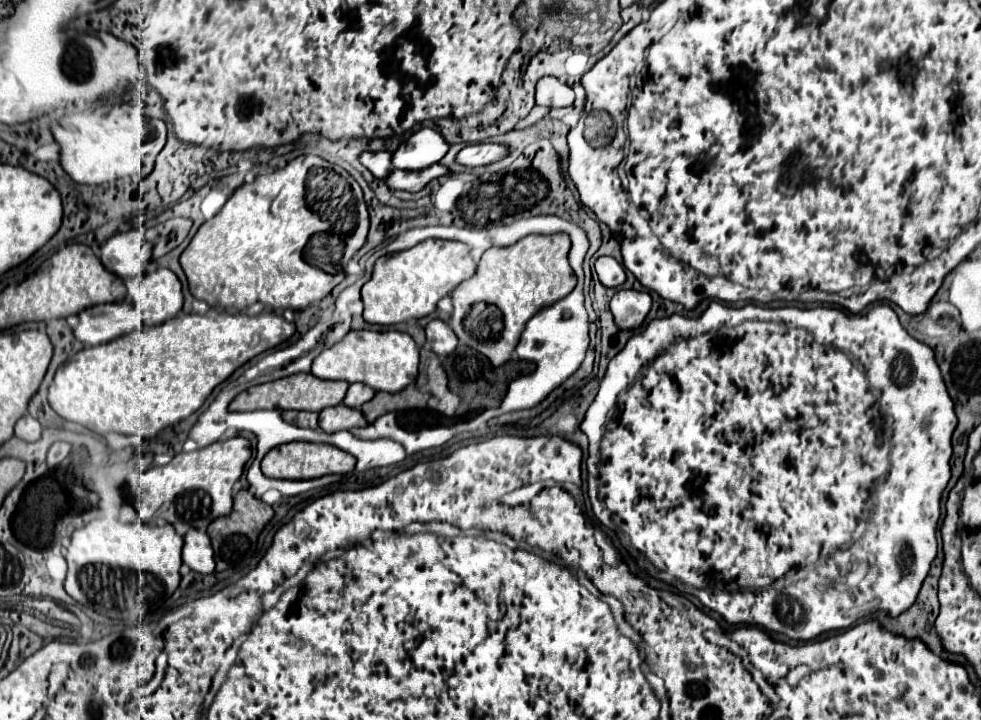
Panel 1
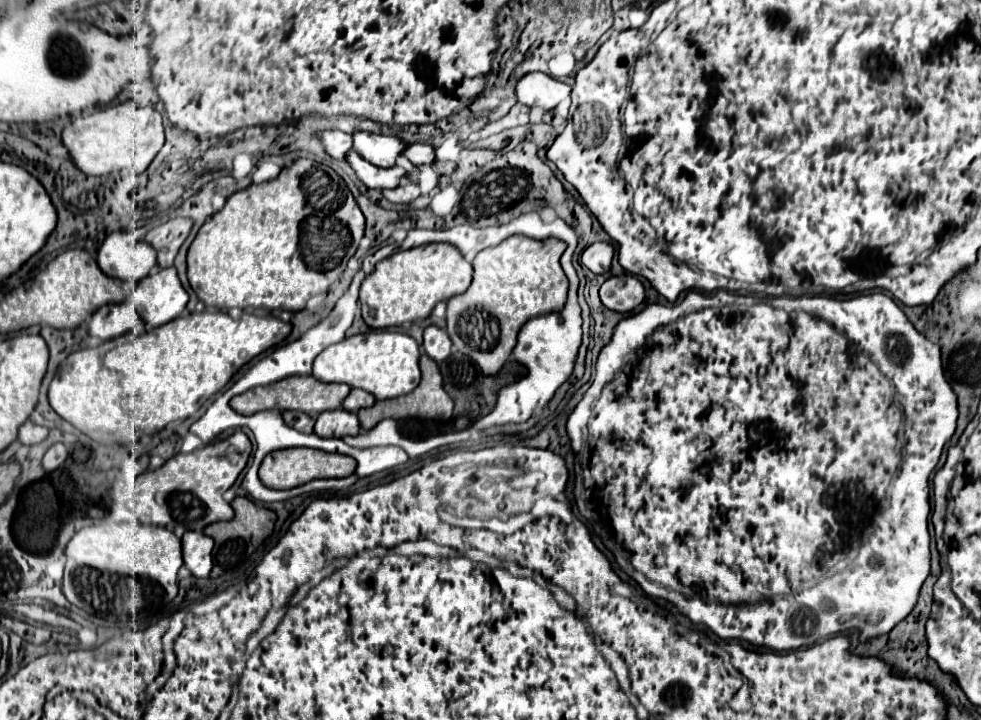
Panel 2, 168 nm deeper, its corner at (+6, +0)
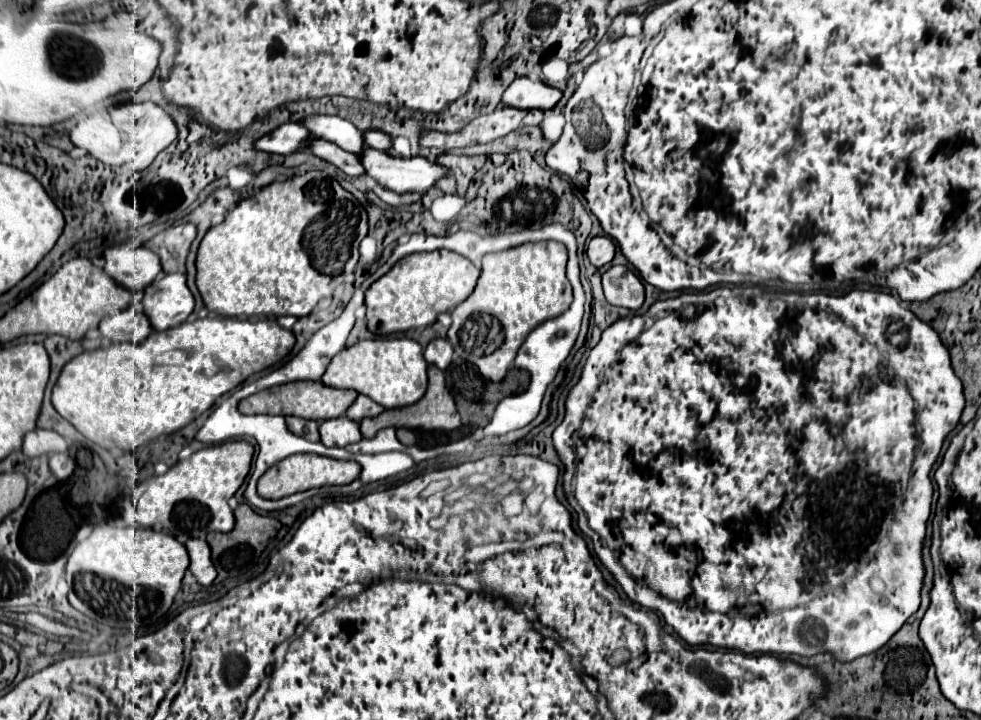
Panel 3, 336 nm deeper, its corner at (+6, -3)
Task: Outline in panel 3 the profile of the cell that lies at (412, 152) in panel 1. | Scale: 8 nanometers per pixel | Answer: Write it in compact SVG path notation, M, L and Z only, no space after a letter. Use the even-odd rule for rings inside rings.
M310 116L302 124L310 132L314 132L316 136L334 142L348 152L358 154L358 152L362 152L362 148L366 148L366 140L362 136L362 130L358 130L352 122L348 122L344 118L338 118L338 116Z

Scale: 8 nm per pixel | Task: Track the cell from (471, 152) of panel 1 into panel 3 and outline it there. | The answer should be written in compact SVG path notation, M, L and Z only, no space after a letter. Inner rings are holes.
M380 130L364 132L364 138L366 138L366 144L370 148L378 148L382 152L388 152L394 146L394 138L390 134L386 134L386 132L380 132Z

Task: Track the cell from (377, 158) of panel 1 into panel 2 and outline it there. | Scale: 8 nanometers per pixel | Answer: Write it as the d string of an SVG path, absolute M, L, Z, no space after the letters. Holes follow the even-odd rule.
M338 129L322 131L322 133L318 133L318 139L324 145L324 151L334 159L342 159L342 153L346 153L346 149L352 149L350 135L344 131L338 131Z

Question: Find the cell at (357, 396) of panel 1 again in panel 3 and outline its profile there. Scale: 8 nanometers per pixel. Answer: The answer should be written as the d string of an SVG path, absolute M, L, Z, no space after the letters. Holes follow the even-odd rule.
M360 394L360 396L354 400L354 404L346 410L346 416L348 416L350 420L360 422L362 418L378 416L382 410L384 410L384 408L382 408L380 404L374 404L374 400L370 400L368 396L362 396L362 394Z

